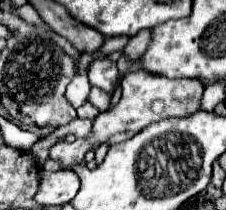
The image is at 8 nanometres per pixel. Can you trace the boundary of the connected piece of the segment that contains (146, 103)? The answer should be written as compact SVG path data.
M146 70L128 72L122 76L122 98L120 102L100 112L94 120L94 132L90 138L76 138L74 142L60 140L50 148L50 158L56 160L62 168L70 168L84 160L84 154L90 148L98 148L102 142L106 144L120 144L122 140L132 138L136 132L146 128L152 122L172 118L172 116L188 116L200 110L200 96L202 96L202 82L196 78L162 78L158 74L150 74Z

